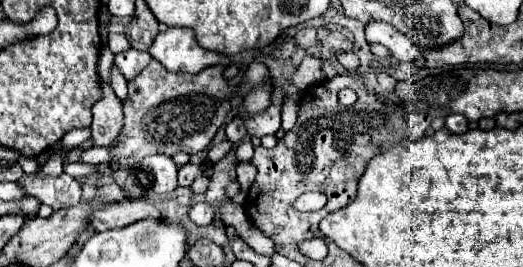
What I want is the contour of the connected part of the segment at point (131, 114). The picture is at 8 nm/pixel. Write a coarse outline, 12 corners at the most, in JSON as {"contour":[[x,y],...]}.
{"contour":[[223,66],[129,84],[125,126],[81,162],[197,154],[231,108]]}

